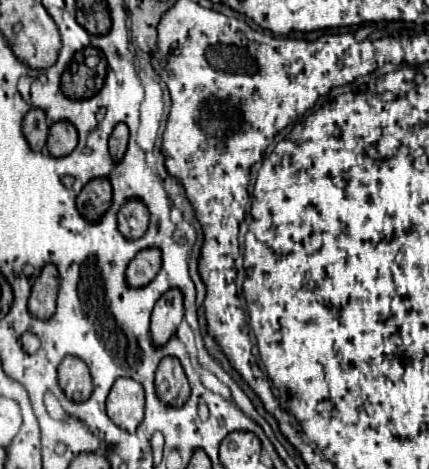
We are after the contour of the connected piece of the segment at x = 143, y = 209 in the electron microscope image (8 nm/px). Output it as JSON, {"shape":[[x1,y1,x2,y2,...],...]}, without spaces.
{"shape":[[128,199,118,211,118,229,128,239,138,239,146,233,150,221,148,207,140,199]]}

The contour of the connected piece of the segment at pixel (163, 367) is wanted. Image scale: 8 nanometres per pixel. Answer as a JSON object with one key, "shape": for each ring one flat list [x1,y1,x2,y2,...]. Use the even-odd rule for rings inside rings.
{"shape":[[164,357,156,369,156,393,158,397,172,407,184,405,190,397,190,385,186,373,176,357]]}

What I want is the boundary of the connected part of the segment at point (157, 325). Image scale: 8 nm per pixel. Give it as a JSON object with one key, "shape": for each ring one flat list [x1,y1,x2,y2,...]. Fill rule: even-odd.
{"shape":[[168,289,156,303,152,311,150,333,154,345,164,345,178,329,184,317,184,295,180,289]]}

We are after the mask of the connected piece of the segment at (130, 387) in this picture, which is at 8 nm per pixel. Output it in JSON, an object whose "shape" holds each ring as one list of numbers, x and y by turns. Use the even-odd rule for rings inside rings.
{"shape":[[120,377,106,401,108,417,124,431,134,433,144,419,144,389,130,377]]}

